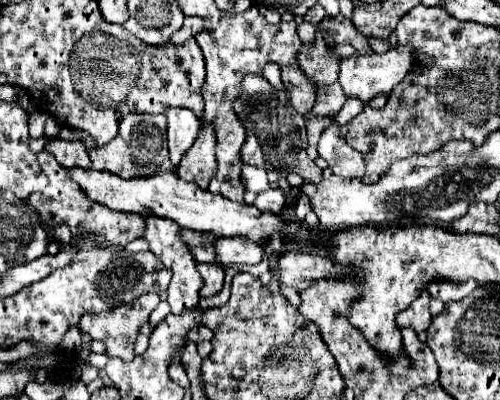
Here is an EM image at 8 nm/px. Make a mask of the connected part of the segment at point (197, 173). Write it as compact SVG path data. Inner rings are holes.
M204 125L194 147L186 153L186 159L178 165L178 177L208 189L210 179L216 175L216 155L214 155L214 127Z

